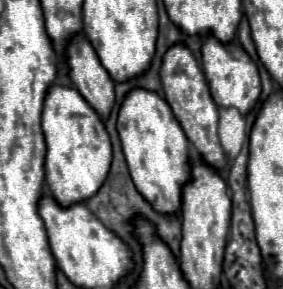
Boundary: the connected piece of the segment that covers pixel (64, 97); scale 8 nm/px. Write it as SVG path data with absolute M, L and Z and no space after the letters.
M54 84L44 102L42 130L46 136L46 188L52 198L64 208L92 198L100 190L100 184L104 184L112 162L110 138L100 116L76 88Z

